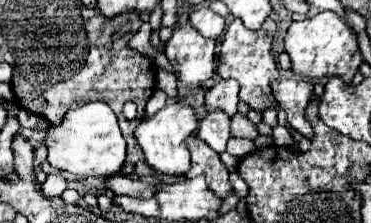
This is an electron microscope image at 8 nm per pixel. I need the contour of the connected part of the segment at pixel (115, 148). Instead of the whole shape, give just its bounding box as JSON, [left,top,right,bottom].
[46,103,126,177]

